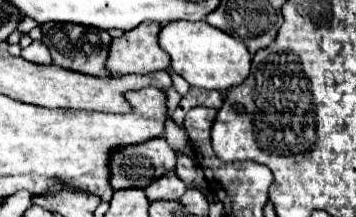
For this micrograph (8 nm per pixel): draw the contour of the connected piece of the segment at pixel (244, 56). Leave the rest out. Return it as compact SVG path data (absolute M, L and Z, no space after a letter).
M175 21L165 25L159 33L159 45L169 53L171 67L193 87L227 91L247 79L251 69L251 55L245 43L229 37L221 29L207 25L205 21Z

